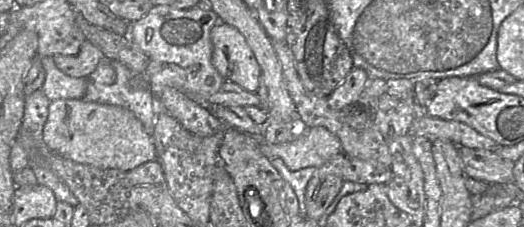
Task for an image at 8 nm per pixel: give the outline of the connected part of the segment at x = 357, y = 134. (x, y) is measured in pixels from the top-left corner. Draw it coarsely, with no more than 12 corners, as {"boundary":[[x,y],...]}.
{"boundary":[[272,41],[296,116],[324,127],[347,156],[391,166],[374,110],[332,109],[309,95],[286,42]]}

